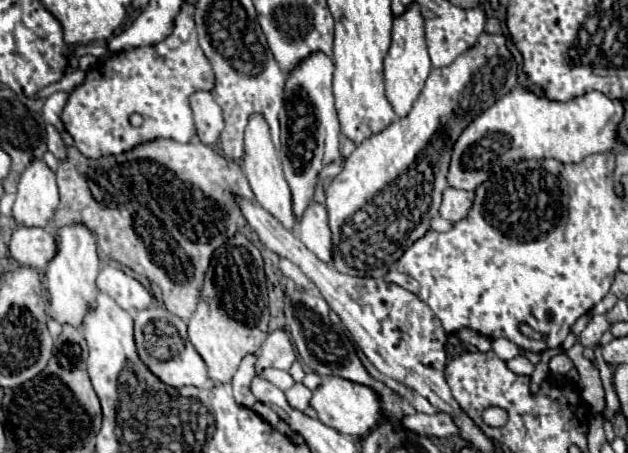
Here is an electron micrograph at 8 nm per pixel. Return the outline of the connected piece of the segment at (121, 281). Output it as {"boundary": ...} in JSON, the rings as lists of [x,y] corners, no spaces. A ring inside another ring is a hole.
{"boundary":[[[103,267],[97,277],[99,291],[107,293],[123,309],[147,309],[151,305],[151,293],[133,277],[125,275],[117,267]]]}

